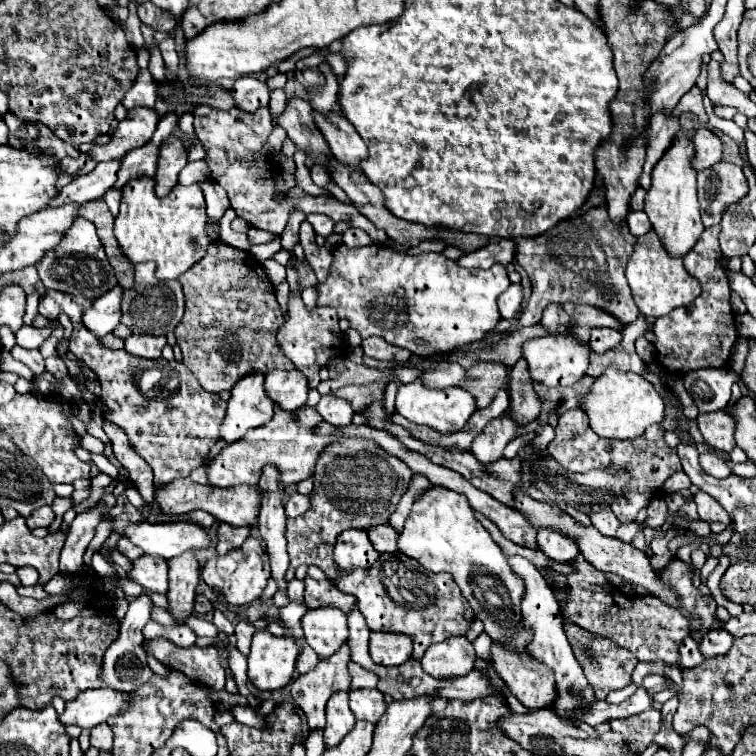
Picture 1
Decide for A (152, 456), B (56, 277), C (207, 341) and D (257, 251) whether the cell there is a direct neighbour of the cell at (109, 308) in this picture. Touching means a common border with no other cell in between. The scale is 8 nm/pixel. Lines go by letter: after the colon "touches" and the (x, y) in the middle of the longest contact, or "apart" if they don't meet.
A: touches (84, 325)
B: touches (104, 293)
C: apart
D: apart

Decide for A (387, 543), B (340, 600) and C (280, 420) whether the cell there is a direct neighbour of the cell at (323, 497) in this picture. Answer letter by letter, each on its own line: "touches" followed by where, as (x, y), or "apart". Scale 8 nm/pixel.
A: touches (378, 525)
B: touches (323, 573)
C: touches (317, 458)

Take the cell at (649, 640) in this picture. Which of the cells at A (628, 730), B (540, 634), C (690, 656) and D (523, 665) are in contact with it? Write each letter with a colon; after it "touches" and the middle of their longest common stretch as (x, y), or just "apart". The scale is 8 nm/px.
A: apart
B: touches (562, 616)
C: touches (678, 649)
D: apart

